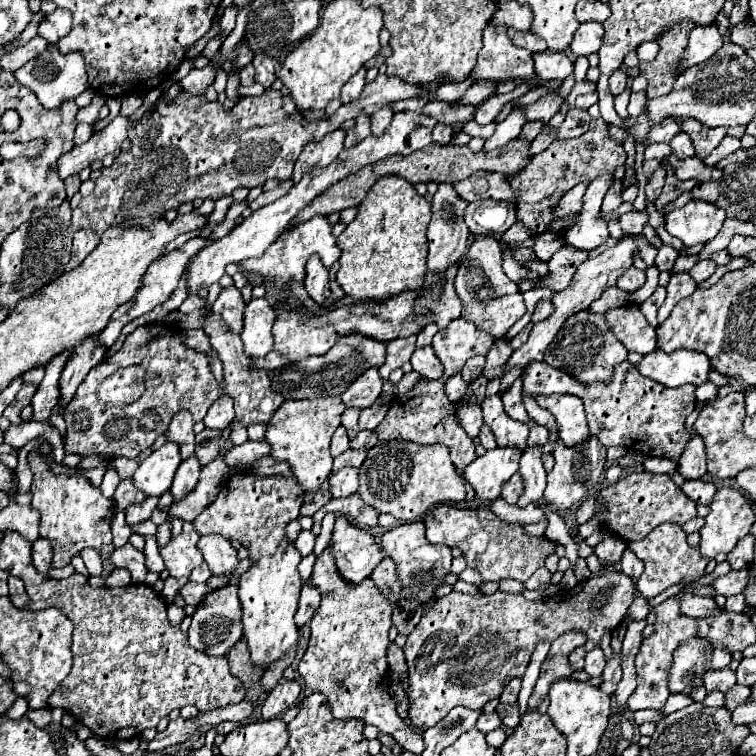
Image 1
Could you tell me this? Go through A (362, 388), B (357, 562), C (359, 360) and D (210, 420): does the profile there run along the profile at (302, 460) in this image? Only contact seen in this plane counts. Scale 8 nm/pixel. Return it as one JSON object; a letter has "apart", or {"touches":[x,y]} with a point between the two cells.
{"A":{"touches":[342,402]},"B":"apart","C":{"touches":[311,398]},"D":"apart"}

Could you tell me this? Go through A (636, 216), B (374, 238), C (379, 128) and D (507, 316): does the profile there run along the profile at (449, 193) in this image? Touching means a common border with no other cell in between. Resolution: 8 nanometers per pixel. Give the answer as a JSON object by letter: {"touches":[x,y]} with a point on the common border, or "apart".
{"A":"apart","B":{"touches":[426,234]},"C":"apart","D":{"touches":[465,254]}}

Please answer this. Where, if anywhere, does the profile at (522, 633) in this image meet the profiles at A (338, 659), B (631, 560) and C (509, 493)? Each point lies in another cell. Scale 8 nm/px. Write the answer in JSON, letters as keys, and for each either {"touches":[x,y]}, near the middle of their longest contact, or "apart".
{"A":{"touches":[413,727]},"B":{"touches":[626,573]},"C":"apart"}

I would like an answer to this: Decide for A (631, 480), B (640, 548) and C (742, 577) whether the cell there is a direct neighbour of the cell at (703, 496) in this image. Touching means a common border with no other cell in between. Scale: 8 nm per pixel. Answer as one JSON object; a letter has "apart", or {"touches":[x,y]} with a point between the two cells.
{"A":{"touches":[687,495]},"B":"apart","C":"apart"}

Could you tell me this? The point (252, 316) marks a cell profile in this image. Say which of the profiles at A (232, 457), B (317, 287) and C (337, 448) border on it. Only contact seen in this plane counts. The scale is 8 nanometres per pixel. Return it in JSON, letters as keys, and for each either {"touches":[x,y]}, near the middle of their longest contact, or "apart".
{"A":"apart","B":"apart","C":"apart"}

